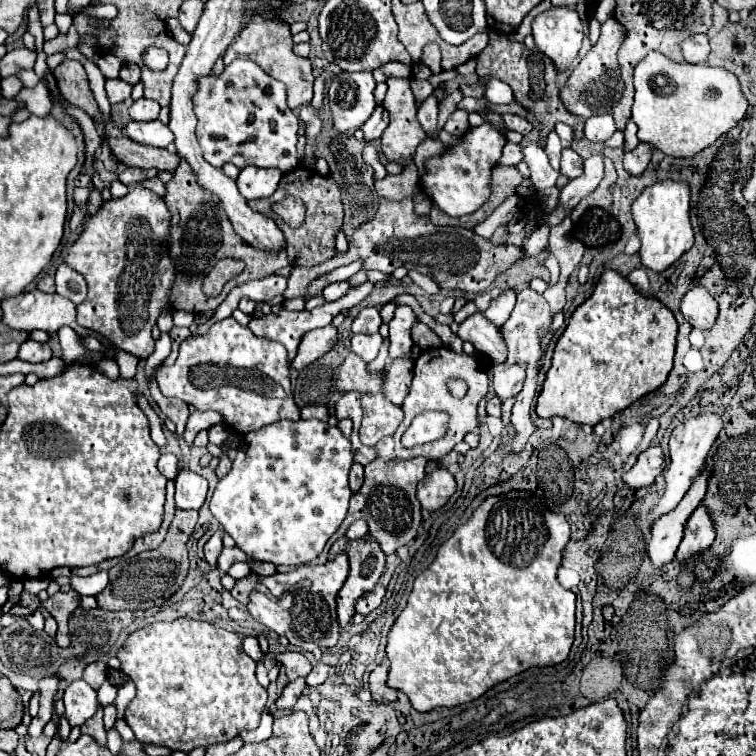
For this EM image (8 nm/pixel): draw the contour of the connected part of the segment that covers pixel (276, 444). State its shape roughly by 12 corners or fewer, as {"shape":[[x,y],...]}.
{"shape":[[317,419],[243,437],[209,507],[305,565],[347,515],[351,441]]}

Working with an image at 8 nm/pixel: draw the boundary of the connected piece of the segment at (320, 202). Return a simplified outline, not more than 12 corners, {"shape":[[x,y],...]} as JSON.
{"shape":[[297,169],[283,175],[265,207],[289,195],[307,207],[291,229],[273,209],[291,265],[335,255],[343,203],[335,179]]}

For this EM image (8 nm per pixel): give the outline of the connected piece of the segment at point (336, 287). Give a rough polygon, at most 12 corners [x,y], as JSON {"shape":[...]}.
{"shape":[[347,281],[332,283],[324,288],[326,301],[342,297],[351,287]]}

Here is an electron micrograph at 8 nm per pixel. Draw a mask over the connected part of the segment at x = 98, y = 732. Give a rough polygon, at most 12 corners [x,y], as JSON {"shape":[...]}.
{"shape":[[103,711],[81,725],[81,733],[91,735],[105,747]]}

